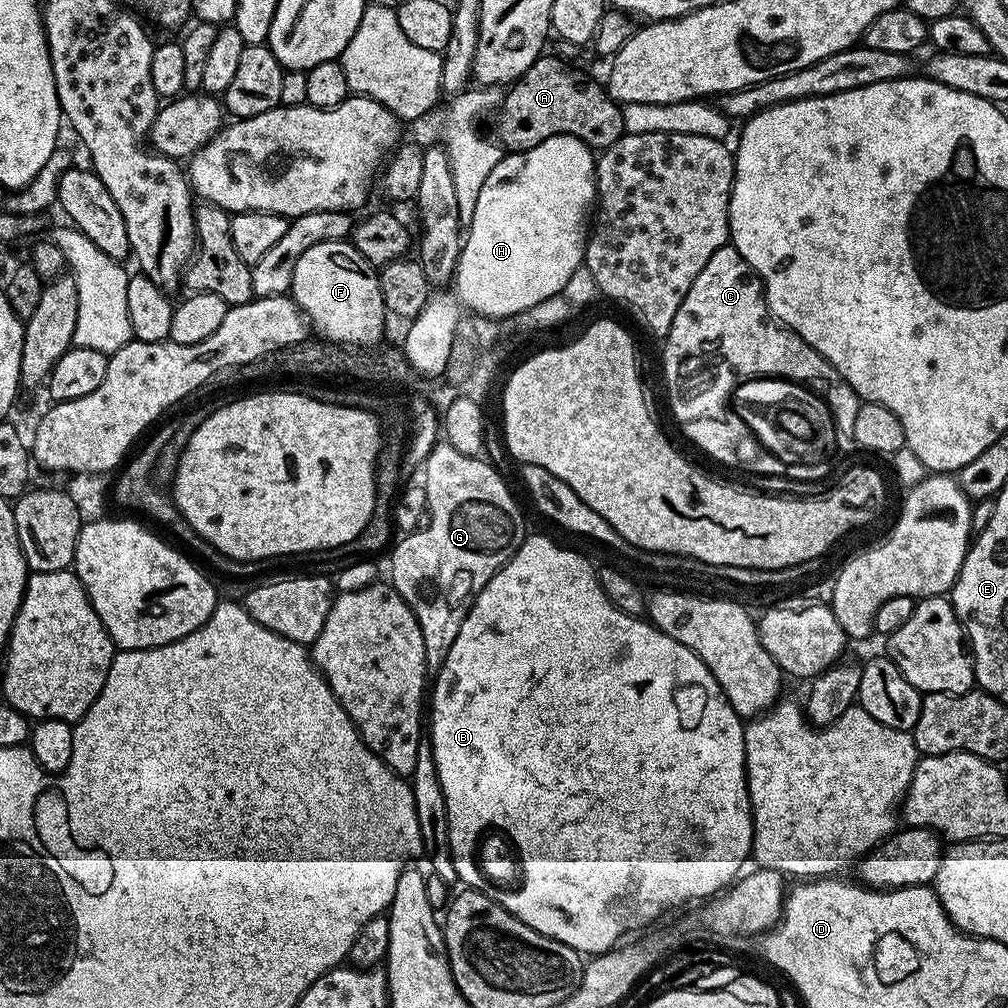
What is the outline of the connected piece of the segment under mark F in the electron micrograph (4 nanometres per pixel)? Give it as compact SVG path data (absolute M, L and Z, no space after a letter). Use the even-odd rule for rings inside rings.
M331 240L310 246L306 254L298 257L292 267L290 295L308 317L317 337L341 346L376 346L381 343L386 309L382 302L380 277L377 269L366 262L348 240Z

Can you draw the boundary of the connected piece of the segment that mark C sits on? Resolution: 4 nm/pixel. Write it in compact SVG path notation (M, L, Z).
M725 246L710 254L710 262L706 262L702 274L694 278L694 286L690 286L690 294L686 294L682 306L678 306L678 314L674 314L674 322L667 336L663 337L662 344L662 382L676 382L678 366L702 366L708 370L708 376L712 376L714 382L718 382L720 376L736 380L736 372L784 372L784 376L796 376L796 380L801 380L813 397L822 401L831 415L832 423L836 425L837 445L853 443L854 426L858 423L858 410L862 403L860 395L850 386L850 382L846 382L846 378L842 378L842 374L838 374L838 370L834 370L834 366L830 366L825 356L814 350L814 346L807 344L797 332L791 332L777 323L768 310L760 277L736 248Z

